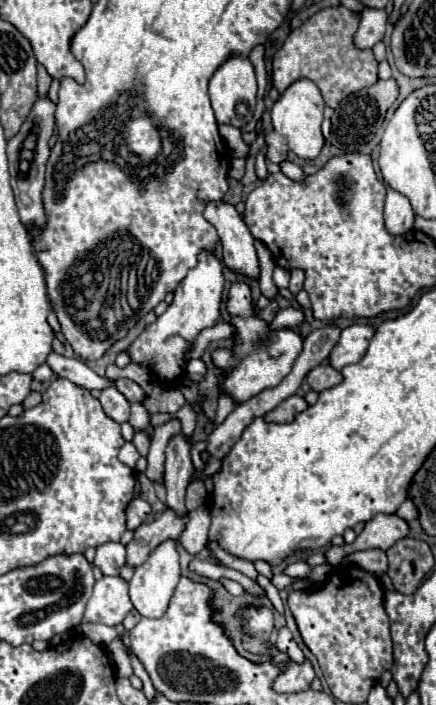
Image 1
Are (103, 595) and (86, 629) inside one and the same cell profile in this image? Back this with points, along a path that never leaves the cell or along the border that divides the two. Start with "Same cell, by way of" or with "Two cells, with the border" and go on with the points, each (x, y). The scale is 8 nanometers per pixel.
Two cells, with the border (81, 623), (98, 623), (105, 624), (106, 626), (111, 627), (116, 627), (119, 623), (123, 623)

